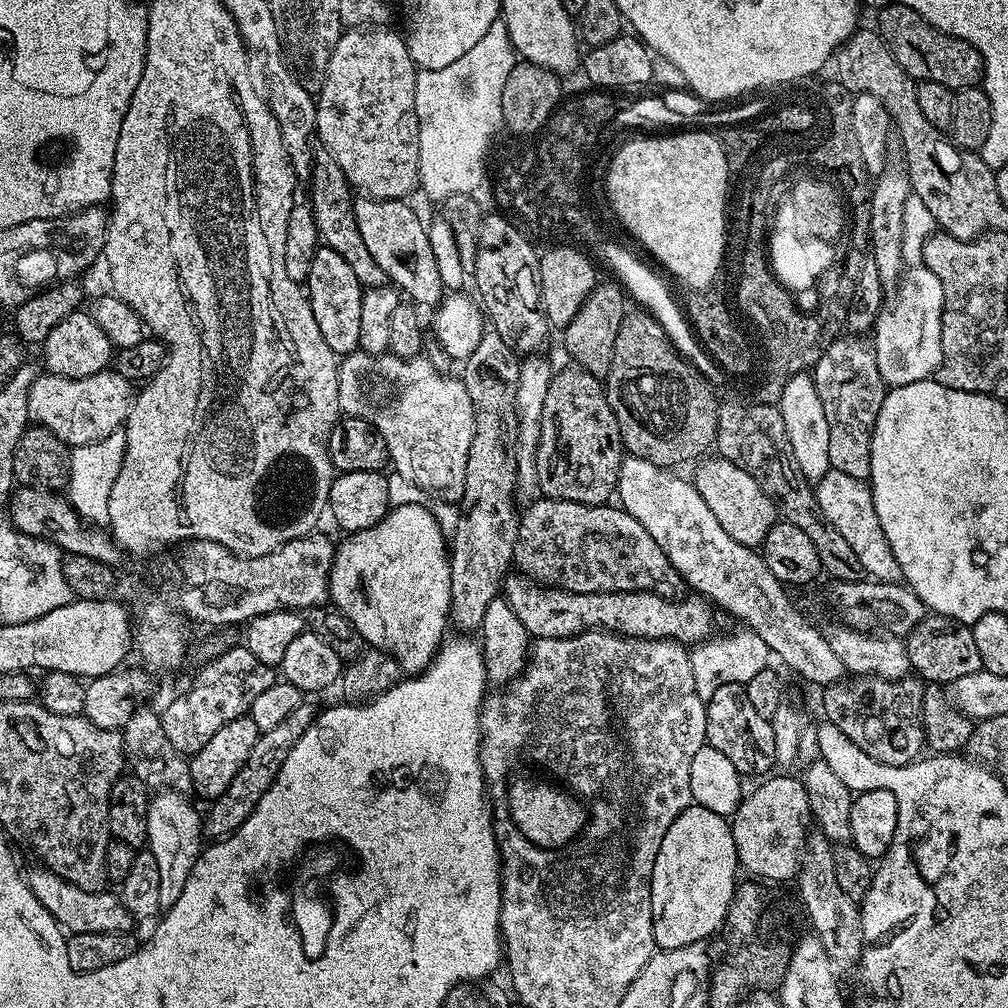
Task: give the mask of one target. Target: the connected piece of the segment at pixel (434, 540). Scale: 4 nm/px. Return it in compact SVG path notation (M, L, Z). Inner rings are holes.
M400 504L387 512L381 520L372 527L365 527L360 531L353 531L345 535L341 544L335 545L332 554L332 569L328 579L328 595L335 611L345 616L356 628L356 632L365 645L381 652L389 652L400 663L401 669L408 674L419 674L432 662L433 656L440 650L440 645L445 639L444 631L450 628L450 613L452 610L452 561L450 559L450 544L446 539L446 533L440 528L436 520L435 511L430 507L423 508L420 504Z

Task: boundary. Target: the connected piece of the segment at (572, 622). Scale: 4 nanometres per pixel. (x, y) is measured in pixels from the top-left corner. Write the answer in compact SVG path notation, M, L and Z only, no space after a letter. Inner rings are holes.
M523 574L515 575L504 577L502 599L512 607L514 614L518 614L529 637L536 640L566 638L577 636L579 632L605 630L619 632L621 636L676 640L685 646L695 646L709 639L714 632L713 605L700 594L669 598L659 596L657 592L568 592L565 588L542 584Z

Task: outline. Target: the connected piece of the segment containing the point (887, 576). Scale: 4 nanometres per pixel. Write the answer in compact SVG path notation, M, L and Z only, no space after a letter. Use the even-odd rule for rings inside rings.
M832 468L821 480L815 481L814 491L820 515L834 526L834 530L838 530L838 534L842 534L842 538L846 538L850 550L854 550L858 557L861 569L871 579L887 584L897 583L901 579L898 558L894 558L894 550L890 550L890 542L886 542L886 534L882 534L869 481L850 478L850 474L842 474L842 470Z

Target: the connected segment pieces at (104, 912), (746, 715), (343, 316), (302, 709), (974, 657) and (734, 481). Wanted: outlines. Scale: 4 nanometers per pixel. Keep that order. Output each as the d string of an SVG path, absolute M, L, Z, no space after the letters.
M36 866L32 873L26 876L30 890L38 902L47 910L61 929L74 932L119 932L131 933L133 909L124 905L123 900L115 891L101 890L87 892L70 882L66 882L58 874L43 866Z
M726 684L719 686L711 698L706 701L706 734L707 747L726 754L734 770L738 770L741 777L763 777L771 773L776 756L776 743L771 719L758 714L753 703L747 698L747 690L742 684Z
M327 246L317 247L310 262L306 295L310 310L314 310L314 322L318 322L322 338L326 338L326 346L330 346L330 350L338 358L349 356L360 347L364 290L365 285L360 284L358 278L354 278L354 270L350 270L350 262L346 262L342 254Z
M302 702L282 722L278 722L278 725L274 726L273 729L261 733L250 752L250 757L243 764L238 774L234 776L230 786L227 787L222 797L217 797L211 803L213 806L209 810L208 816L206 812L202 828L207 837L210 835L212 836L211 839L221 839L231 835L239 828L242 821L256 808L262 794L275 782L286 756L290 754L290 750L293 749L298 738L312 724L317 712L317 708L315 709L308 702Z
M925 615L924 620L908 632L906 643L911 671L919 679L933 685L946 686L954 682L954 678L966 678L966 674L982 669L982 657L978 654L971 627L949 616Z
M719 454L701 459L695 468L694 483L698 494L706 498L706 506L710 506L722 530L726 530L726 534L730 534L734 542L742 542L742 546L747 548L759 549L766 534L778 520L778 509L764 493L762 486L758 486L758 482L754 482L754 478L746 474L746 470L734 466L734 462L725 460Z

